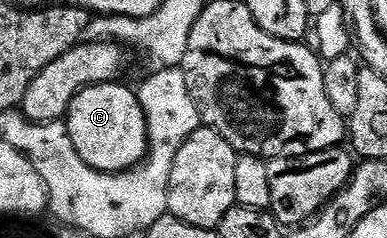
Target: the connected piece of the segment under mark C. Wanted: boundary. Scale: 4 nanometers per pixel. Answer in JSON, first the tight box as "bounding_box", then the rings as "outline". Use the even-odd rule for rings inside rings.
{"bounding_box":[65,82,147,171],"outline":[[[122,82],[98,83],[92,87],[85,87],[73,97],[69,105],[65,122],[67,136],[73,141],[73,149],[81,157],[84,165],[95,171],[130,171],[139,166],[147,158],[147,122],[139,104],[139,96],[134,90],[122,87]]]}

